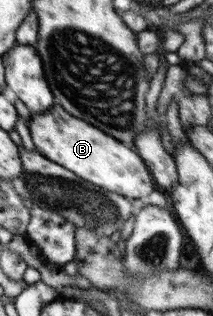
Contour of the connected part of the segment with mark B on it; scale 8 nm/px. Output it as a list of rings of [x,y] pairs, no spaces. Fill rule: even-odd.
[[[56,106],[46,114],[33,113],[28,126],[36,152],[71,170],[79,178],[128,199],[142,198],[146,201],[148,194],[154,190],[154,180],[136,152],[128,150],[124,144],[120,144],[100,128],[94,128],[92,124],[70,116],[66,110],[58,112]]]

